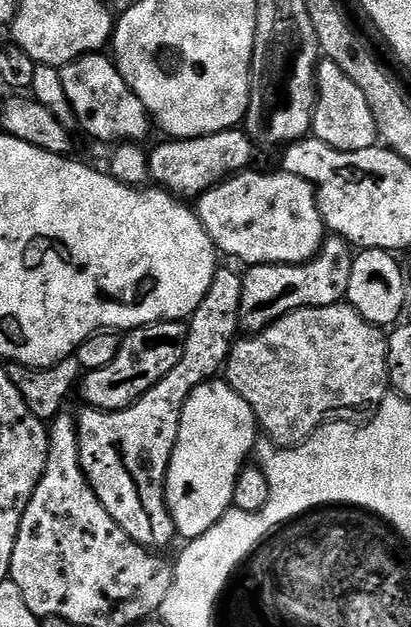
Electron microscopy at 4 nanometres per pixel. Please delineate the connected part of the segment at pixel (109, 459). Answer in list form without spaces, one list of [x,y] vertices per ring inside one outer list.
[[[216,269],[215,280],[205,300],[195,310],[189,319],[189,329],[187,331],[187,343],[185,344],[185,356],[181,356],[181,364],[177,364],[177,368],[173,368],[173,372],[169,372],[169,376],[165,376],[165,380],[161,380],[149,392],[145,392],[145,396],[141,396],[141,400],[137,400],[128,410],[93,410],[83,408],[83,411],[78,411],[77,425],[79,428],[79,455],[81,456],[81,468],[85,472],[85,476],[89,480],[89,484],[93,488],[93,492],[101,500],[101,504],[105,504],[105,512],[109,512],[109,516],[113,516],[113,520],[117,520],[117,524],[121,524],[121,528],[127,530],[127,534],[135,542],[140,542],[143,546],[154,548],[156,551],[163,552],[163,549],[170,544],[171,541],[176,541],[175,525],[171,519],[171,513],[167,507],[167,469],[171,463],[173,456],[173,448],[177,444],[177,432],[181,428],[181,412],[185,400],[189,400],[189,396],[196,390],[202,382],[214,379],[215,374],[224,369],[227,365],[227,357],[231,354],[231,348],[235,345],[240,337],[239,329],[239,309],[241,308],[241,288],[243,287],[243,274],[235,270]]]

